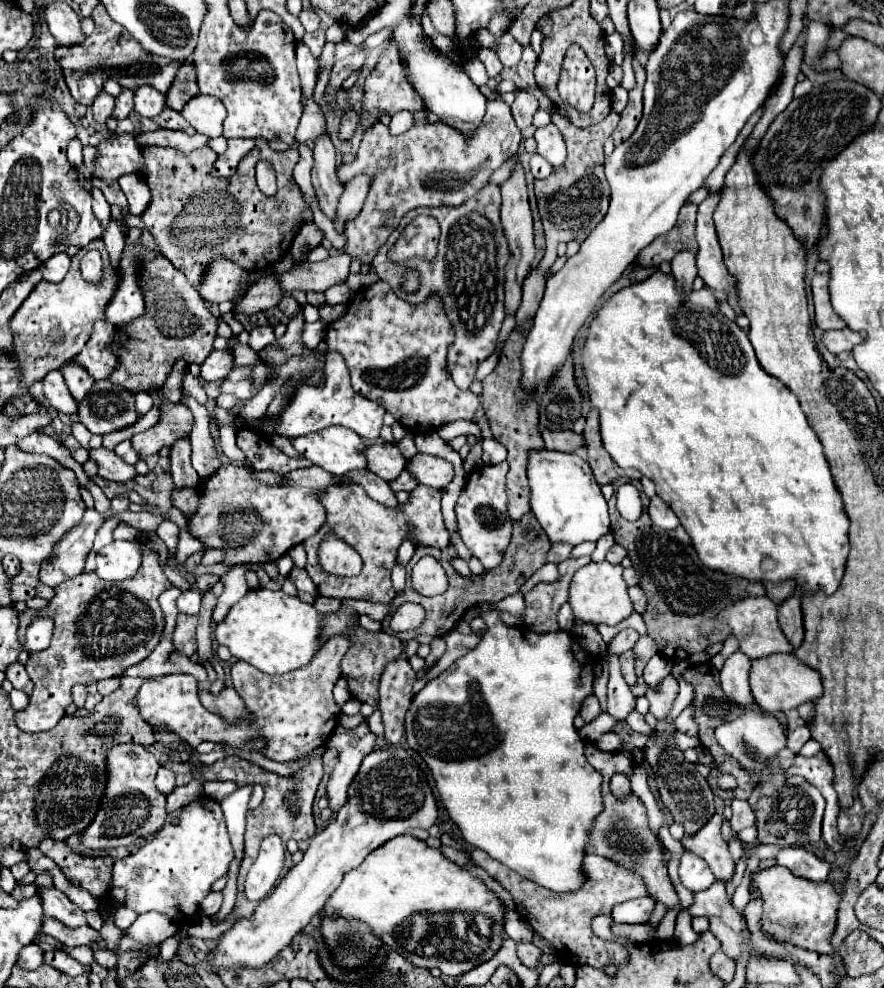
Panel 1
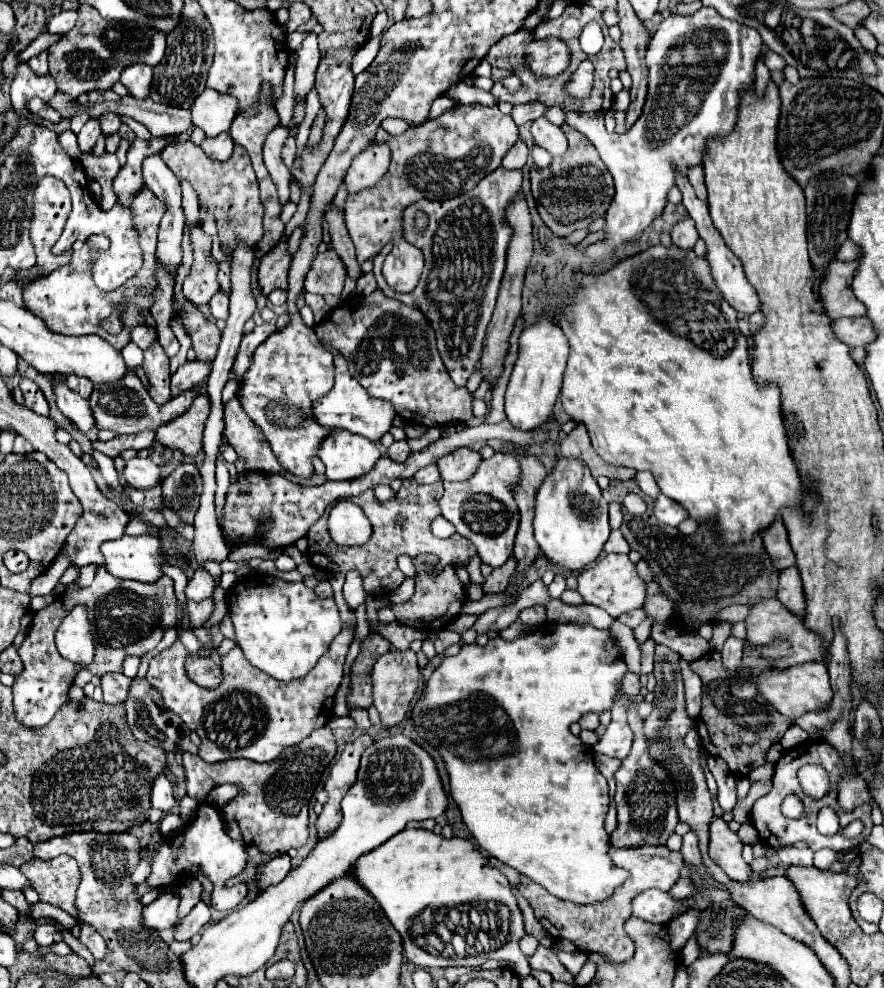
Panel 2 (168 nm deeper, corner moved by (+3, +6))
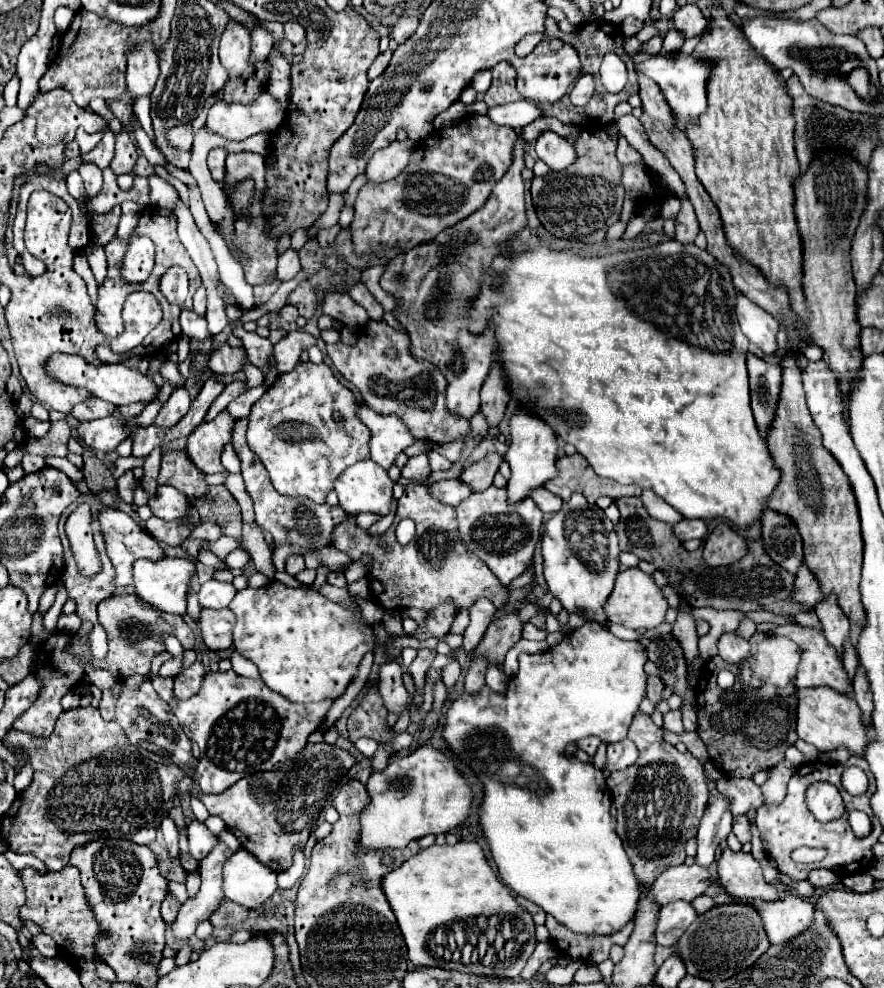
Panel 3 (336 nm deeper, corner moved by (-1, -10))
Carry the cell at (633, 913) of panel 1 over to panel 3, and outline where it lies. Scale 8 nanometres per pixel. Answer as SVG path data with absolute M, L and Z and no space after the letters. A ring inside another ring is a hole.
M672 902L660 908L656 922L656 942L662 946L674 946L678 938L688 930L688 926L696 920L696 912L690 902Z

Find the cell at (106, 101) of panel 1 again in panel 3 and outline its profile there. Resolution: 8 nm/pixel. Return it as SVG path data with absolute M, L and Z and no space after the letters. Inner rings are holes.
M82 160L80 168L78 168L82 180L84 180L84 186L86 186L86 196L96 196L102 188L102 170L90 162L90 160Z

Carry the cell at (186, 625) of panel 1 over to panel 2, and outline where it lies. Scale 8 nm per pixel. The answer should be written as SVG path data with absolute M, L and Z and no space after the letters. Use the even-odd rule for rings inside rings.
M206 598L202 602L190 600L188 602L188 614L190 614L190 626L192 626L192 630L202 628L210 620L212 612L214 612L214 598Z

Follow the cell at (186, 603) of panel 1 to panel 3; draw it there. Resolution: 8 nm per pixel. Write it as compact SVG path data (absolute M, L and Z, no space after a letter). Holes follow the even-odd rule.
M208 580L200 586L198 592L198 602L200 608L228 608L228 604L234 600L236 588L232 582L218 582L218 580Z

